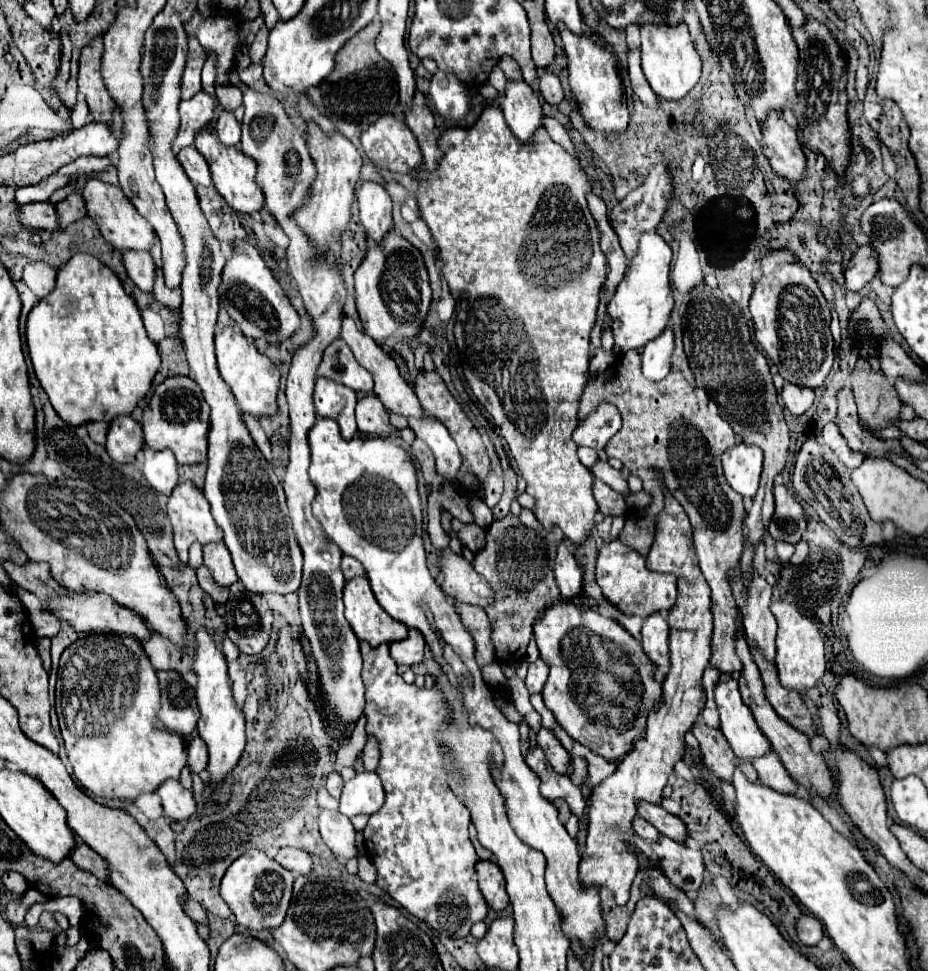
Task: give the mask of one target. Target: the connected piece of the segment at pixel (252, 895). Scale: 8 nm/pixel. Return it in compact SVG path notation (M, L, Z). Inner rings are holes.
M248 850L242 854L232 866L226 870L222 878L222 888L220 894L230 906L230 910L236 916L236 922L240 926L252 928L252 930L270 930L282 924L290 898L292 898L292 882L294 876L290 870L274 862L272 858L266 856L262 850Z

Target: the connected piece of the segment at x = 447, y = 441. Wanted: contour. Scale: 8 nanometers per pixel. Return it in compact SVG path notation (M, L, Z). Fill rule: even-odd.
M430 416L408 418L408 426L414 430L416 438L424 440L430 446L430 450L434 452L438 474L444 476L446 480L456 478L454 474L458 472L458 468L462 464L462 456L456 448L456 442L450 438L446 426L442 426L442 422L438 422L436 418L430 418Z

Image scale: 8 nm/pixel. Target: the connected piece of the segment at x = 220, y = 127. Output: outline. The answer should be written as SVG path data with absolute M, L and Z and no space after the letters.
M222 112L216 122L216 134L224 146L238 146L240 142L240 124L236 122L234 114Z

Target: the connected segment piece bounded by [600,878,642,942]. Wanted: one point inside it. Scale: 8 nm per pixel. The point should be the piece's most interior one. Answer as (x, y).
(616, 917)

